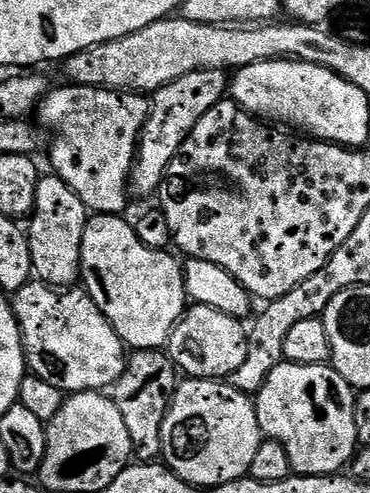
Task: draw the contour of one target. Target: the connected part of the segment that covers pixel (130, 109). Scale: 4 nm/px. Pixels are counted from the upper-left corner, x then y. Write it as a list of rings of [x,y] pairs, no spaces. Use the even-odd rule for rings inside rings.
[[[64,83],[63,86],[51,88],[36,110],[36,117],[42,120],[41,128],[51,133],[50,165],[53,172],[86,204],[91,214],[113,213],[125,214],[126,196],[132,193],[132,174],[138,155],[138,140],[142,138],[142,128],[150,114],[150,101],[143,94],[117,89],[101,89]]]

